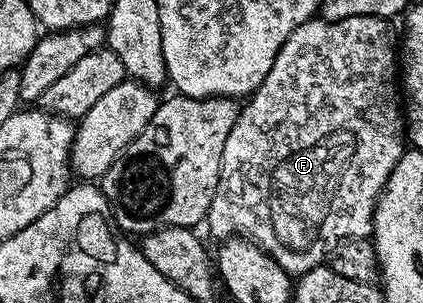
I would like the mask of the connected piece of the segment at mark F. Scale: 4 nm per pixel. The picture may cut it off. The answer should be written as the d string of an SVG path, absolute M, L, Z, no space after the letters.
M321 16L301 24L291 33L289 40L277 52L273 60L273 68L266 82L263 82L246 99L239 111L239 118L233 124L233 132L229 132L229 140L225 140L225 152L221 160L221 172L217 192L213 196L213 204L205 219L205 226L218 240L242 236L250 241L258 242L264 252L285 271L286 274L298 276L313 268L324 265L328 261L333 248L348 238L365 238L372 233L375 224L375 206L379 202L379 194L385 188L397 160L405 153L405 110L401 105L401 82L397 77L397 38L392 23L385 18L369 16L349 16L345 20L327 22Z

